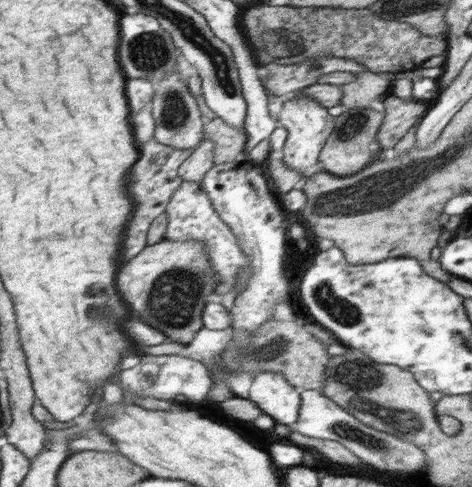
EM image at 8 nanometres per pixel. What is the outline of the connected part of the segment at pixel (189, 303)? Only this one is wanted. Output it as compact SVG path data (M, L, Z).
M163 240L153 246L148 245L139 256L124 264L118 277L118 286L125 301L132 307L138 318L143 318L147 324L165 332L167 341L189 344L195 333L203 326L203 316L208 296L217 287L217 276L213 274L207 248L199 240L173 242Z

